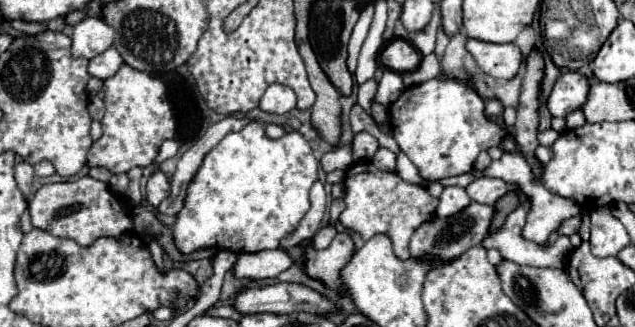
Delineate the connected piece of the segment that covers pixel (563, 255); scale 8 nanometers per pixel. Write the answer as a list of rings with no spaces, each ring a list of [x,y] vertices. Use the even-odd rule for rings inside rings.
[[[517,207],[507,221],[503,223],[501,229],[495,233],[489,233],[483,241],[481,247],[485,249],[499,249],[503,259],[515,261],[519,265],[535,265],[535,267],[557,267],[563,269],[573,253],[573,245],[567,235],[561,235],[551,247],[535,245],[533,241],[527,241],[521,231],[525,227],[525,217],[527,209]]]

